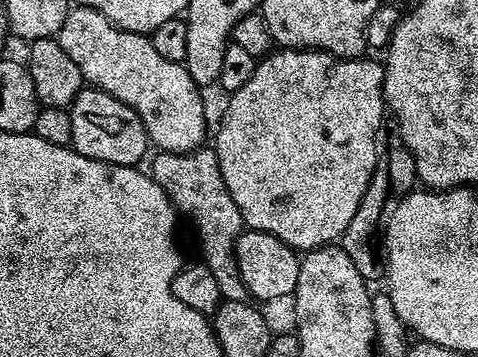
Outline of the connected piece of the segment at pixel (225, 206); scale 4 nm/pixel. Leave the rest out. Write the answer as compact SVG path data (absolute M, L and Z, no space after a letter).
M213 148L193 149L191 153L158 151L153 155L154 162L148 166L148 172L156 183L160 183L175 210L194 224L194 233L202 248L201 264L216 279L216 287L220 287L223 298L249 302L250 292L244 287L244 279L240 279L234 254L238 236L244 232L244 222L228 187L224 187L224 175L220 175L220 163Z

